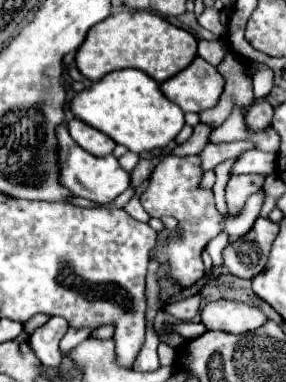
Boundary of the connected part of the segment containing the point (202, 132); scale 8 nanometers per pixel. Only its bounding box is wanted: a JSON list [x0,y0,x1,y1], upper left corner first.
[172,124,212,156]

